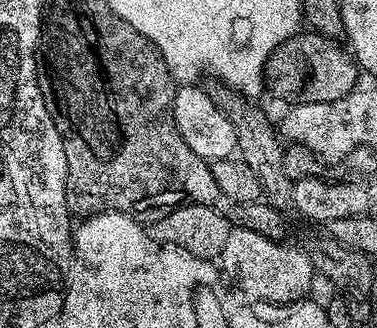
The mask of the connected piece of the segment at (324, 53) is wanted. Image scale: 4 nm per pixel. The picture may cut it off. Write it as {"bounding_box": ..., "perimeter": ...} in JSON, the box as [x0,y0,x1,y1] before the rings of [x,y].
{"bounding_box":[265,32,360,104],"perimeter":[[[299,32],[280,44],[266,61],[265,85],[286,104],[331,102],[348,96],[359,85],[360,67],[351,51],[333,38],[313,32]]]}

